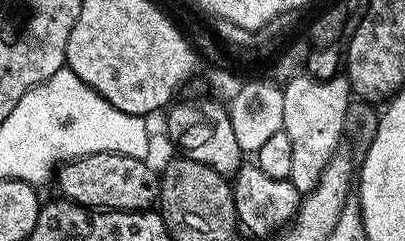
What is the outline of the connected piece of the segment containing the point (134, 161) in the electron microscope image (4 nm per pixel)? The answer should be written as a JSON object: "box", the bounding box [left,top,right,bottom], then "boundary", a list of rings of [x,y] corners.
{"box":[55,151,160,210],"boundary":[[[109,151],[84,155],[60,166],[55,175],[55,185],[58,185],[64,200],[88,210],[152,210],[158,204],[160,174],[148,165],[144,159],[125,157],[124,154]]]}

